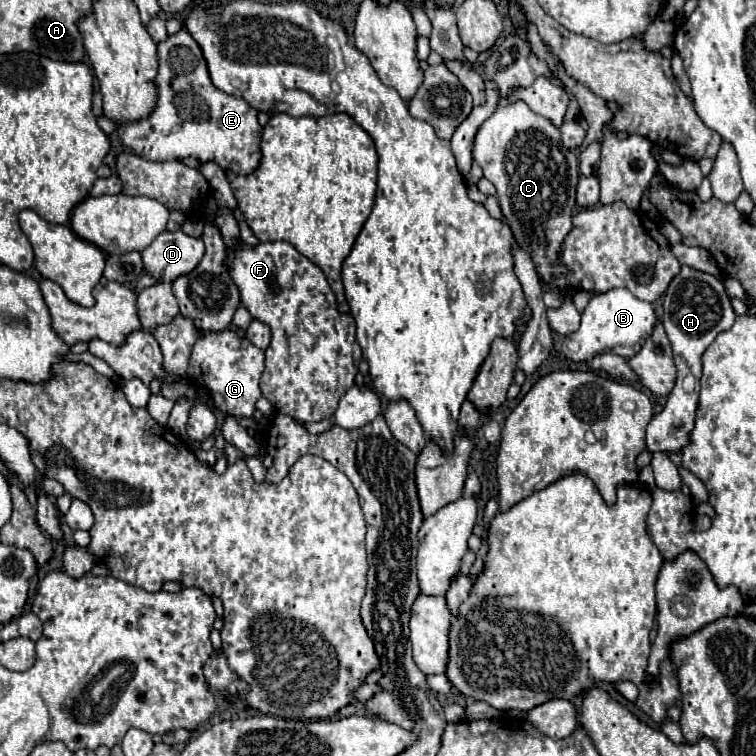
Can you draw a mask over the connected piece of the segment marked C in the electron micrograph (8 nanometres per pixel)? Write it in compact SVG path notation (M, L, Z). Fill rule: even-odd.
M523 100L501 104L493 116L489 116L479 134L475 136L473 160L479 162L487 180L497 188L497 200L503 212L503 220L509 224L517 244L531 256L535 270L543 282L553 282L557 276L567 274L567 266L561 262L563 240L573 230L571 218L575 214L575 190L579 182L579 158L575 152L561 144L559 128L551 120L535 114ZM509 144L511 144L511 176L509 176Z

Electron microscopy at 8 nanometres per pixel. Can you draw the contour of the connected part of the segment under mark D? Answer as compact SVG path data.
M161 232L151 246L147 246L143 256L145 272L159 282L173 282L175 278L189 274L197 268L205 254L201 240L187 236L185 232Z

